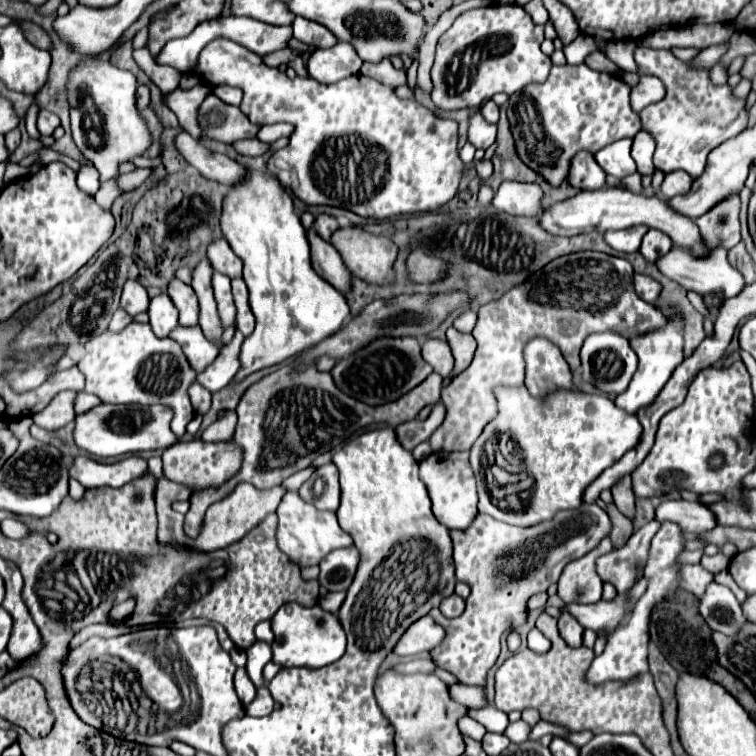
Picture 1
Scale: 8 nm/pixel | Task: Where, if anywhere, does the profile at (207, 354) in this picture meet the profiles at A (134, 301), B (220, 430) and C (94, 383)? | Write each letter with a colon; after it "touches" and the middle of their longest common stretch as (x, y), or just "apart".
A: apart
B: apart
C: touches (184, 353)

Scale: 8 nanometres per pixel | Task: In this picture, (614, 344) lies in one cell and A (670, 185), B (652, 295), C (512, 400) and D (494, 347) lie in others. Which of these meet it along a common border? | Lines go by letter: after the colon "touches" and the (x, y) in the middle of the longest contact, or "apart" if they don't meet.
A: apart
B: apart
C: touches (604, 394)
D: touches (595, 332)

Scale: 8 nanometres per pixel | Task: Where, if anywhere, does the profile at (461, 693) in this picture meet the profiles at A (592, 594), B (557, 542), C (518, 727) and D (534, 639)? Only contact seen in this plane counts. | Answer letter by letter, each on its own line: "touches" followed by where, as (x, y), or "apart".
A: apart
B: touches (472, 684)
C: apart
D: apart

